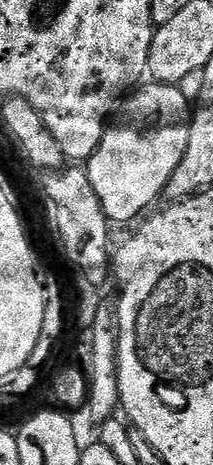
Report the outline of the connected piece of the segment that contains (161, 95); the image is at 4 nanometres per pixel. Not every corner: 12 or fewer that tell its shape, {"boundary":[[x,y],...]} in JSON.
{"boundary":[[177,86],[130,107],[150,127],[107,126],[84,167],[107,220],[155,206],[188,145]]}

